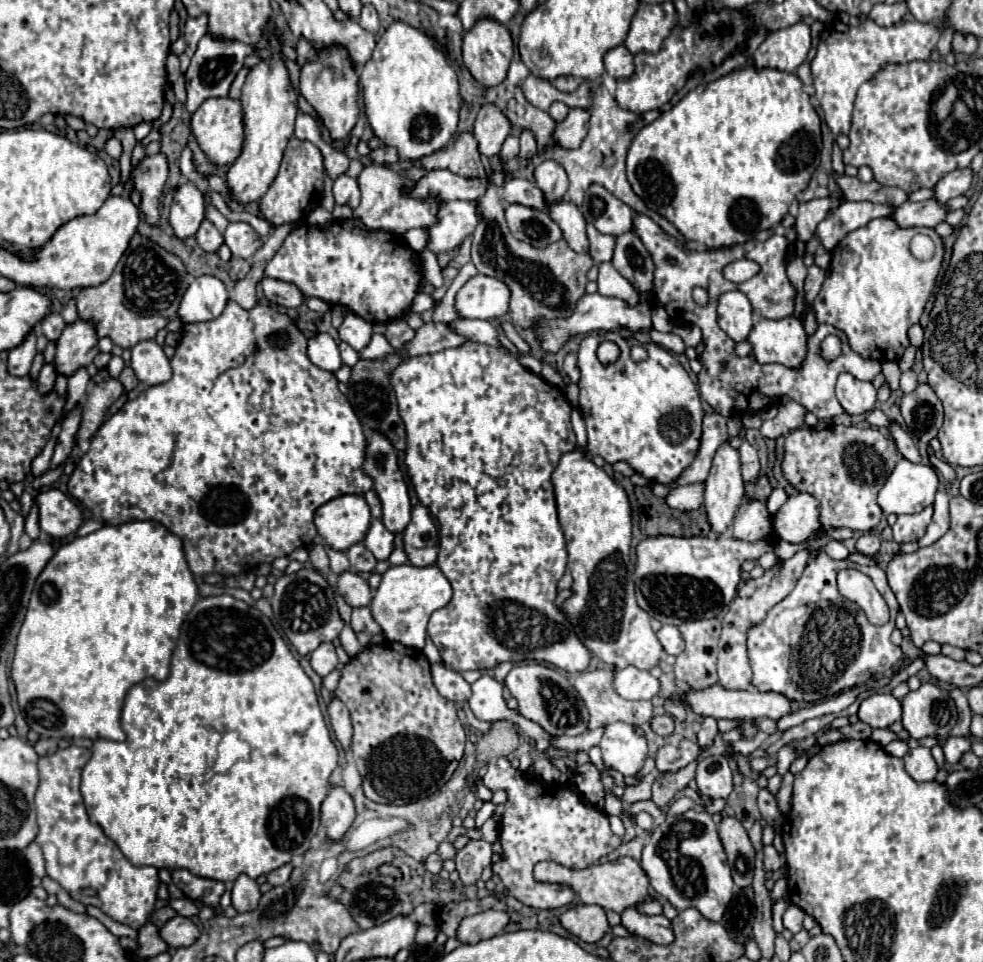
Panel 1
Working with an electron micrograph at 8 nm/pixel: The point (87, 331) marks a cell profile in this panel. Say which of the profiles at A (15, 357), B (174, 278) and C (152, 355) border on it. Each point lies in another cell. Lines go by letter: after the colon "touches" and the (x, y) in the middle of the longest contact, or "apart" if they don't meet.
A: apart
B: touches (92, 323)
C: apart

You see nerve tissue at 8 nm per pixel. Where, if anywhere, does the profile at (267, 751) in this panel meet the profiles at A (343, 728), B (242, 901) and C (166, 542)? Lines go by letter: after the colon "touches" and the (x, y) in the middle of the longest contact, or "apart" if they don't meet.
A: touches (328, 722)
B: touches (240, 874)
C: touches (145, 679)

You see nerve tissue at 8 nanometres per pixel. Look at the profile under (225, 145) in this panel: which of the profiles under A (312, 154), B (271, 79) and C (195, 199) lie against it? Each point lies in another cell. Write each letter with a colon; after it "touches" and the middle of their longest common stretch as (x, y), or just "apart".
A: apart
B: touches (242, 129)
C: apart

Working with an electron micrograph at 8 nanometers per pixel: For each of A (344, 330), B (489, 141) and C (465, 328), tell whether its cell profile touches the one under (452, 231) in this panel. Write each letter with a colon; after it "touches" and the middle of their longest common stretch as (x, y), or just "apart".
A: apart
B: apart
C: apart

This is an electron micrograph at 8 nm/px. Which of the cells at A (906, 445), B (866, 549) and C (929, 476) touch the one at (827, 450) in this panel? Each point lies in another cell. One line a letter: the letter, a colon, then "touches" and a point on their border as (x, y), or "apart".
A: touches (894, 442)
B: touches (867, 531)
C: touches (882, 487)

